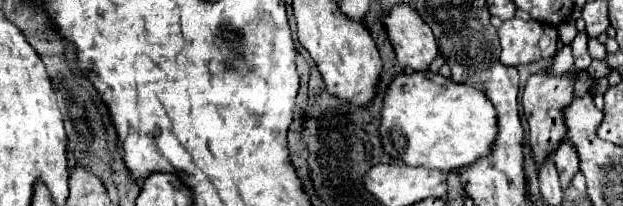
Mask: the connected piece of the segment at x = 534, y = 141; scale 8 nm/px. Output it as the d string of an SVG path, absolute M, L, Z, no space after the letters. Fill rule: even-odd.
M534 74L528 78L526 86L524 86L524 94L522 94L522 108L524 108L524 116L528 122L528 136L530 136L530 154L534 158L534 162L540 166L544 160L548 160L548 156L554 154L554 150L560 146L560 142L564 140L564 118L562 112L564 108L570 104L572 100L572 92L574 92L574 78L572 76L546 76L546 74Z

